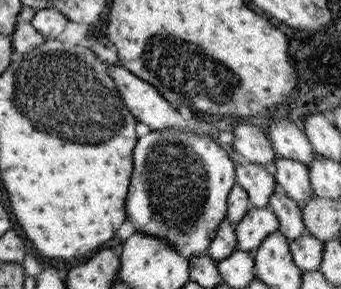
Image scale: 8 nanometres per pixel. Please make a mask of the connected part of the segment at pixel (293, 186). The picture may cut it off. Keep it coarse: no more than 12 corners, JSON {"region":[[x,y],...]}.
{"region":[[273,160],[278,190],[300,207],[313,195],[308,168]]}

